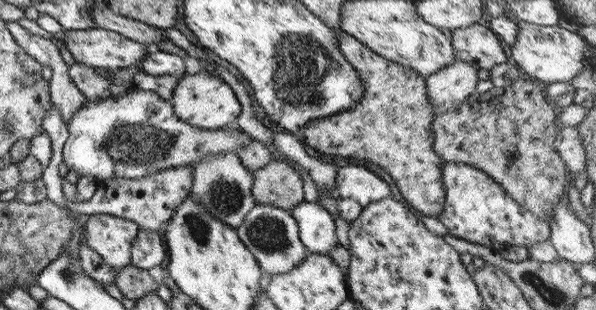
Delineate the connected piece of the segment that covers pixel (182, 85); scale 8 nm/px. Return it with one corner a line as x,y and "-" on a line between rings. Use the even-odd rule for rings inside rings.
193,69
177,79
170,101
174,117
178,117
184,124
202,130
224,129
233,126
240,113
238,100
222,78

